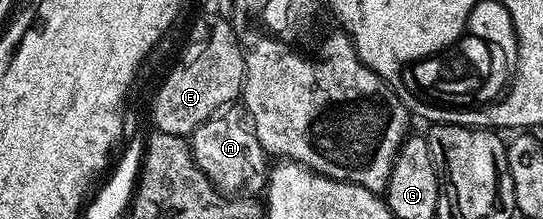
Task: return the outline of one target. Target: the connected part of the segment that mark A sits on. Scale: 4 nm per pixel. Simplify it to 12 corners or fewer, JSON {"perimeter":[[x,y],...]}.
{"perimeter":[[236,102],[191,133],[220,193],[266,189],[269,157]]}

